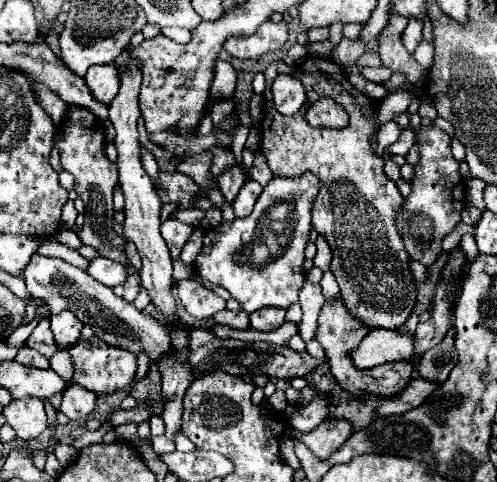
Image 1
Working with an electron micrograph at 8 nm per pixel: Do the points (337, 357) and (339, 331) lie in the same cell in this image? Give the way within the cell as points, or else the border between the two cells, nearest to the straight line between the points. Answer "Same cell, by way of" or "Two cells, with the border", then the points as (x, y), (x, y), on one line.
Same cell, by way of (339, 344)

